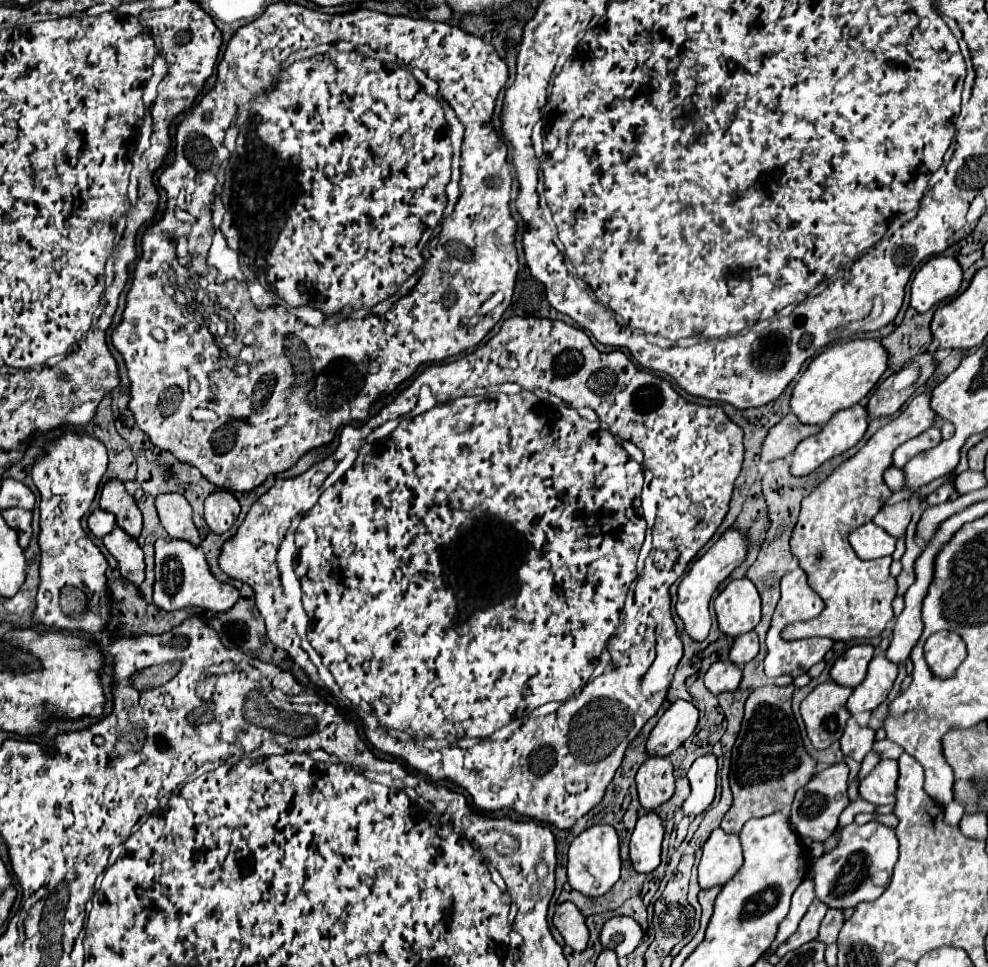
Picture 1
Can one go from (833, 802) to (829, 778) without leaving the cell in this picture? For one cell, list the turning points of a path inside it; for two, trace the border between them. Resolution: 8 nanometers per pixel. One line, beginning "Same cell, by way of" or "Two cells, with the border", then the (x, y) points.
Same cell, by way of (830, 790)

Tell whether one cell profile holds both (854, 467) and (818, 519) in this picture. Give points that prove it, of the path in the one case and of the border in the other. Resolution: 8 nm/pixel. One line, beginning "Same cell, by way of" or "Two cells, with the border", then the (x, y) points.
Same cell, by way of (827, 500)

